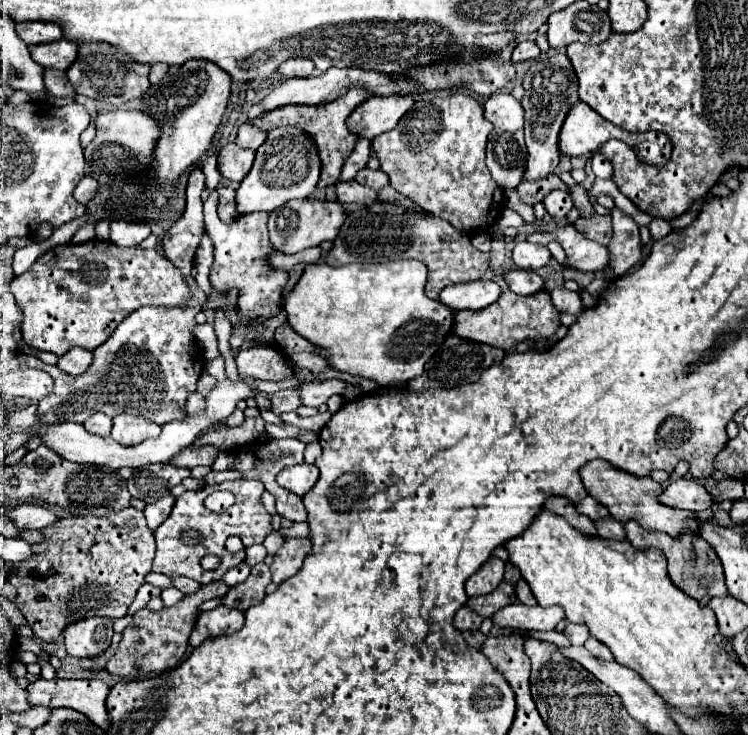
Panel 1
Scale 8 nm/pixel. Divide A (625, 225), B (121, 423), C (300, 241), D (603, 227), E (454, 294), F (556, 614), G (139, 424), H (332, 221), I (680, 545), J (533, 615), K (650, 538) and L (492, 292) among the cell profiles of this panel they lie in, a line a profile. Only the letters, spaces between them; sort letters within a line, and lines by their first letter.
A
B G
C H
D
E L
F J
I K

